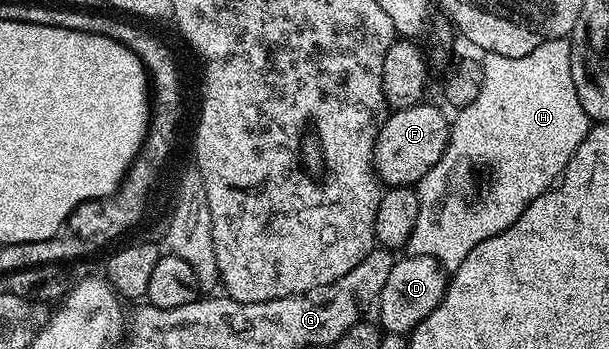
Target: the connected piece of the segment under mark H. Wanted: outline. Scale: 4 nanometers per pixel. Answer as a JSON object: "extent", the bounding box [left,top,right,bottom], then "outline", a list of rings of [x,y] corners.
{"extent":[406,38,593,272],"outline":[[[567,38],[549,40],[545,44],[533,48],[533,52],[529,52],[529,56],[510,58],[496,54],[483,54],[481,61],[485,72],[485,84],[481,84],[481,93],[478,94],[477,100],[473,100],[473,104],[462,107],[456,113],[459,115],[453,118],[450,123],[451,135],[441,160],[437,160],[437,164],[433,164],[433,168],[429,168],[429,172],[425,172],[425,176],[417,184],[419,192],[417,228],[413,228],[413,236],[406,244],[406,249],[410,253],[433,256],[448,272],[454,272],[463,263],[465,256],[469,256],[469,252],[473,252],[473,248],[477,248],[477,244],[481,244],[481,240],[489,240],[493,236],[505,232],[505,228],[512,226],[521,216],[521,212],[525,212],[525,208],[529,208],[529,204],[533,204],[533,200],[537,200],[537,196],[541,196],[546,190],[550,190],[563,177],[563,169],[569,164],[569,160],[575,155],[577,148],[583,143],[593,125],[591,118],[585,112],[585,108],[581,108],[581,100],[577,100],[577,88],[573,88],[571,43]]]}

